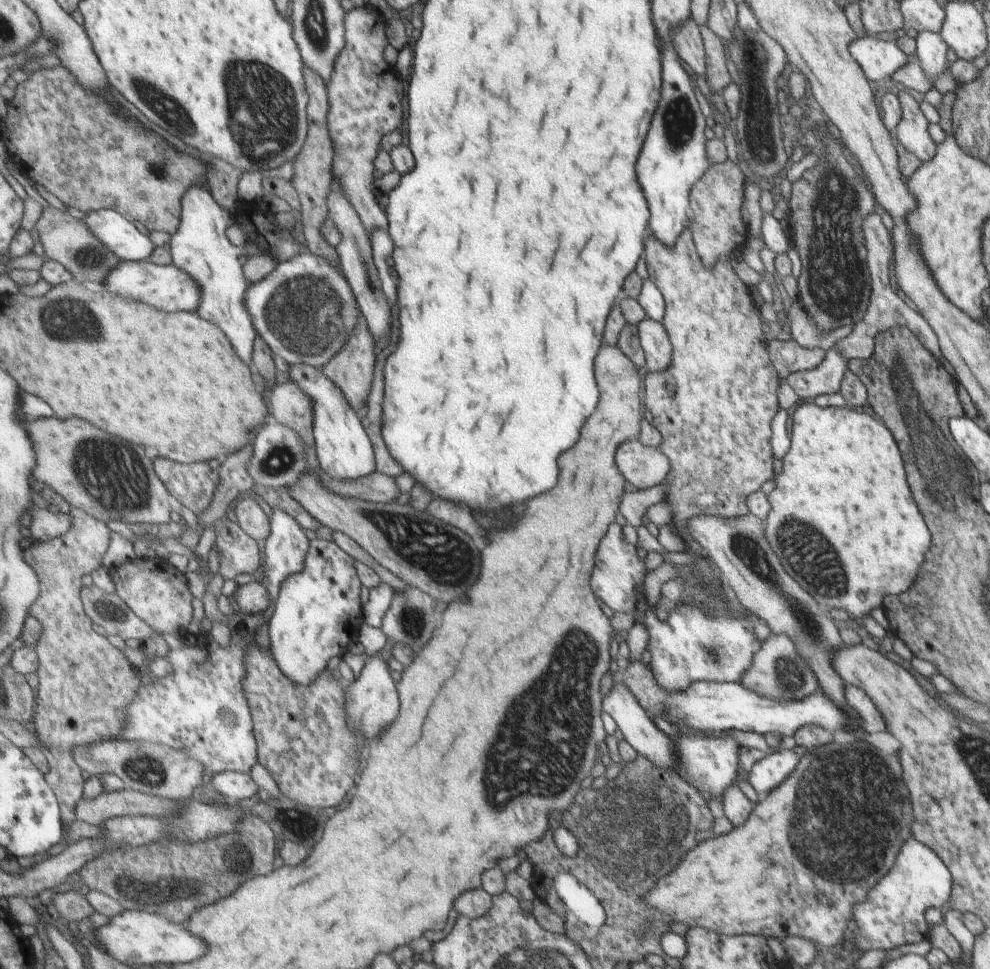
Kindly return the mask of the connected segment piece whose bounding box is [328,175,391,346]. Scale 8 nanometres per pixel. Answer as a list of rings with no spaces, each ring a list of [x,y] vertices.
[[[334,175],[332,181],[334,182],[334,185],[332,186],[332,194],[328,199],[328,205],[330,206],[329,218],[337,223],[339,230],[343,233],[343,240],[341,241],[341,244],[337,246],[338,253],[342,258],[344,272],[351,285],[352,296],[358,305],[360,312],[366,318],[366,325],[370,330],[370,335],[374,340],[375,346],[375,340],[387,330],[387,326],[389,326],[389,323],[391,322],[388,302],[382,291],[379,275],[372,261],[369,240],[362,227],[361,221],[357,218],[353,208],[351,208],[348,199],[342,194],[342,187]]]

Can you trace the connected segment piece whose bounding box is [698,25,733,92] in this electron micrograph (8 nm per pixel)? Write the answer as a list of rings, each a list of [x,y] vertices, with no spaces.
[[[706,25],[700,26],[699,32],[702,38],[704,50],[704,70],[706,71],[706,83],[710,92],[721,92],[733,78],[730,66],[727,64],[727,56],[724,52],[724,41],[718,35],[714,35]]]

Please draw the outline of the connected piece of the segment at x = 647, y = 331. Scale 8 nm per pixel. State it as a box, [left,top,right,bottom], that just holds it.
[636,319,672,372]

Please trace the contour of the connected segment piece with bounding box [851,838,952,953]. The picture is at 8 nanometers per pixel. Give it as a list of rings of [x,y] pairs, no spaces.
[[[907,838],[895,854],[891,868],[882,876],[877,885],[870,888],[866,897],[853,906],[851,918],[856,926],[854,944],[864,953],[868,950],[888,951],[901,944],[925,940],[927,930],[923,912],[929,906],[941,908],[941,905],[948,901],[951,883],[950,872],[939,857],[927,845],[922,845],[914,838]]]

